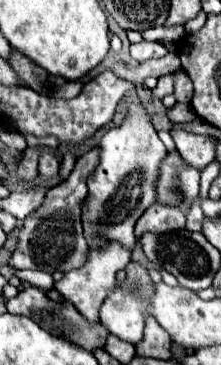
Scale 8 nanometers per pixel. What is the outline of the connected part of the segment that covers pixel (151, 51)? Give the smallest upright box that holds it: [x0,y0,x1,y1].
[131,42,167,62]

